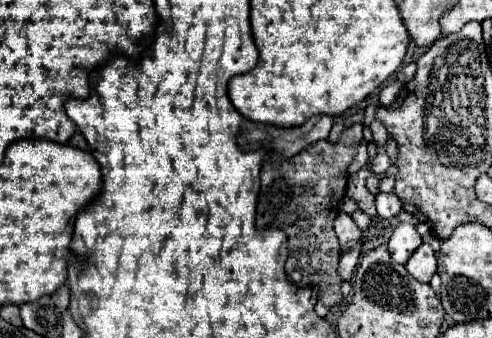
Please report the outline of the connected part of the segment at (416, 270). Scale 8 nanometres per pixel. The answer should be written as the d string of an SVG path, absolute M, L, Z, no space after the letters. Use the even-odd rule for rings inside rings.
M423 242L423 244L411 254L411 258L407 260L405 268L407 268L407 272L409 272L415 280L419 280L419 282L429 282L429 280L433 278L433 274L437 272L437 254L433 252L433 248L431 248L427 242Z

